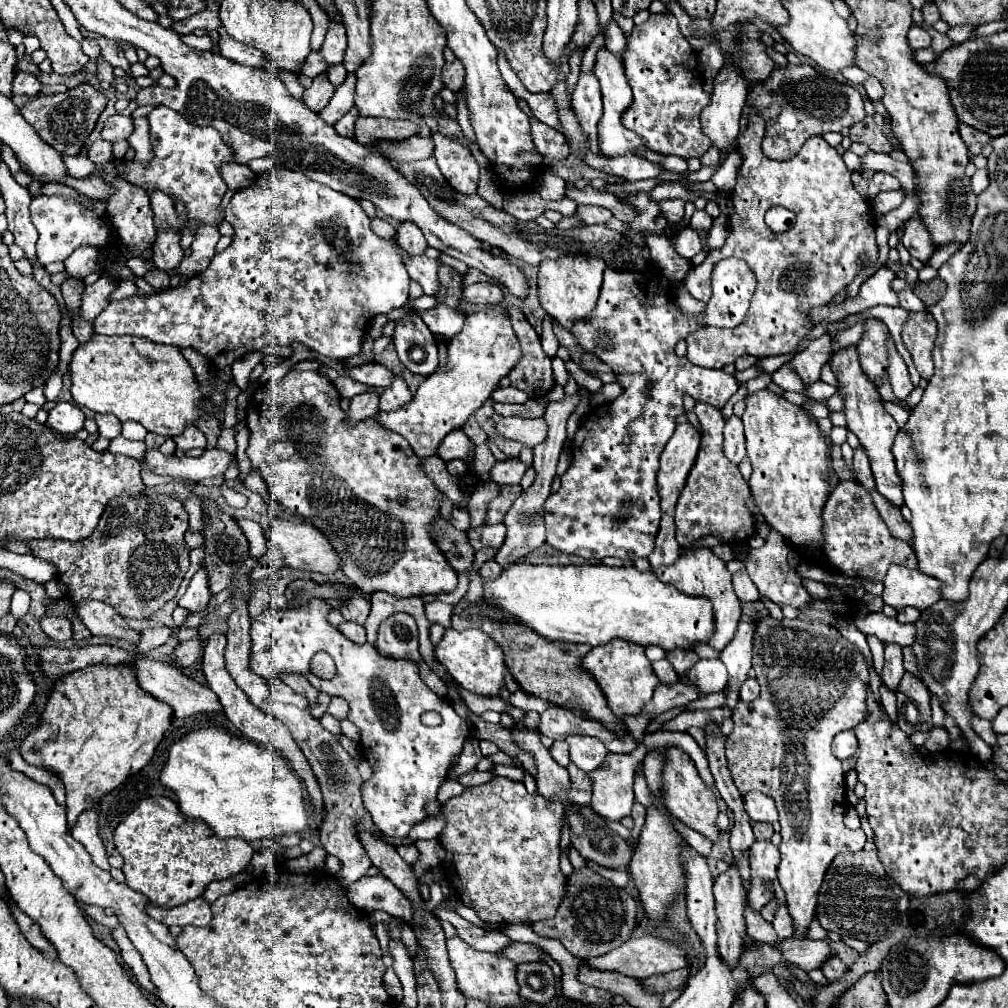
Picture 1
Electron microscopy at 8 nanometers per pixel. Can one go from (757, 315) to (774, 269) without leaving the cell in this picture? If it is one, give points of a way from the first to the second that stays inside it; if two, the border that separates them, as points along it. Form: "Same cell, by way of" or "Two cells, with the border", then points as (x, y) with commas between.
Same cell, by way of (771, 303)

